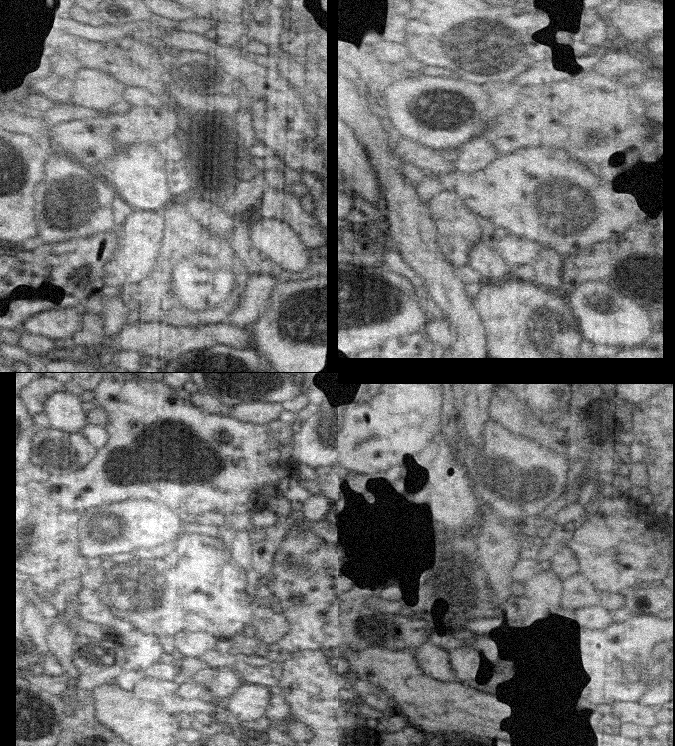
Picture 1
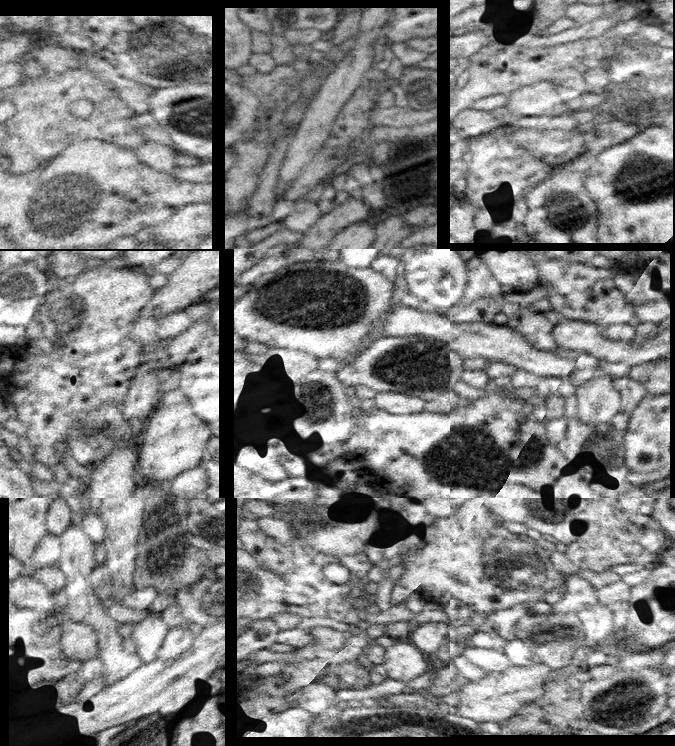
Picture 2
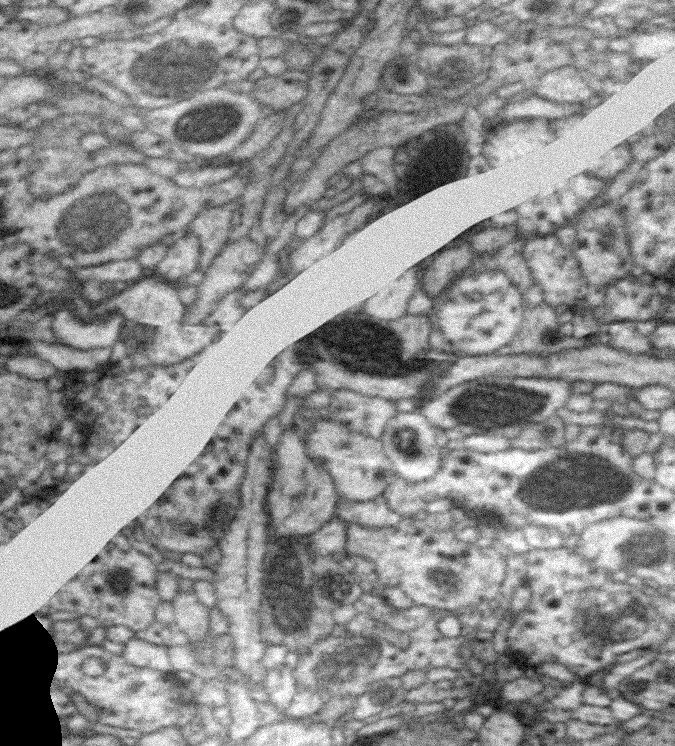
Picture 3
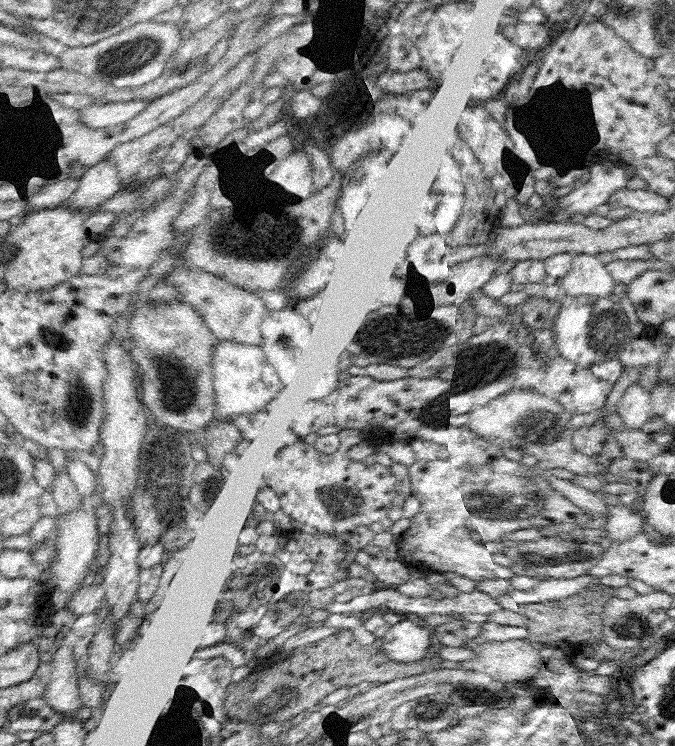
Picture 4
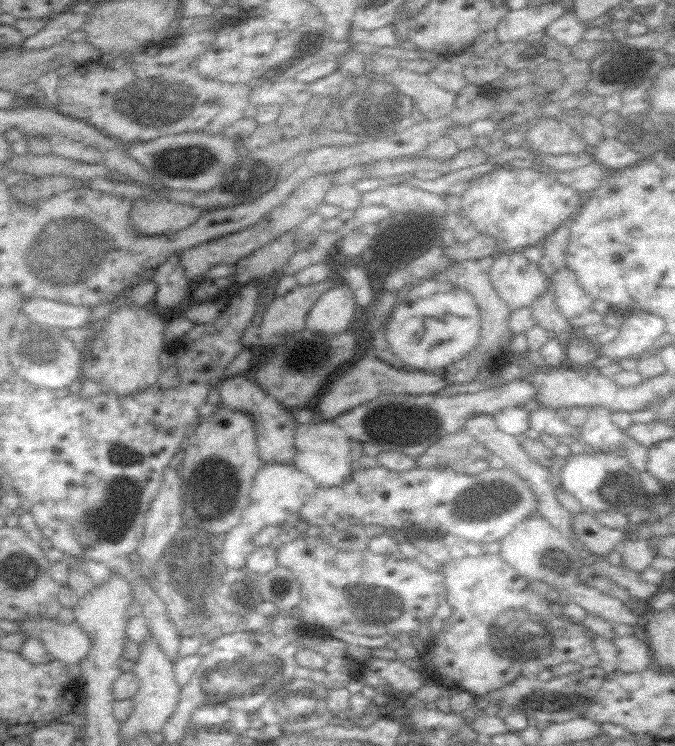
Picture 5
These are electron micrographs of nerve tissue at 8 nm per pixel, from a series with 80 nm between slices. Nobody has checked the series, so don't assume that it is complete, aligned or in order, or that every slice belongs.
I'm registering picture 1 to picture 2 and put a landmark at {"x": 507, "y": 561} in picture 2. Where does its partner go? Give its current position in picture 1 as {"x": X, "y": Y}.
{"x": 143, "y": 589}

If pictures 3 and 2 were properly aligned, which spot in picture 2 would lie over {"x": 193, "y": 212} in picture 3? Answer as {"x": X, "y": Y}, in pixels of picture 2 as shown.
{"x": 175, "y": 208}

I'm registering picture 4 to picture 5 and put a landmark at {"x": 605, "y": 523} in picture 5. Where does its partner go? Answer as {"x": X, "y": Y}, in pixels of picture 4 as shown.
{"x": 594, "y": 376}

